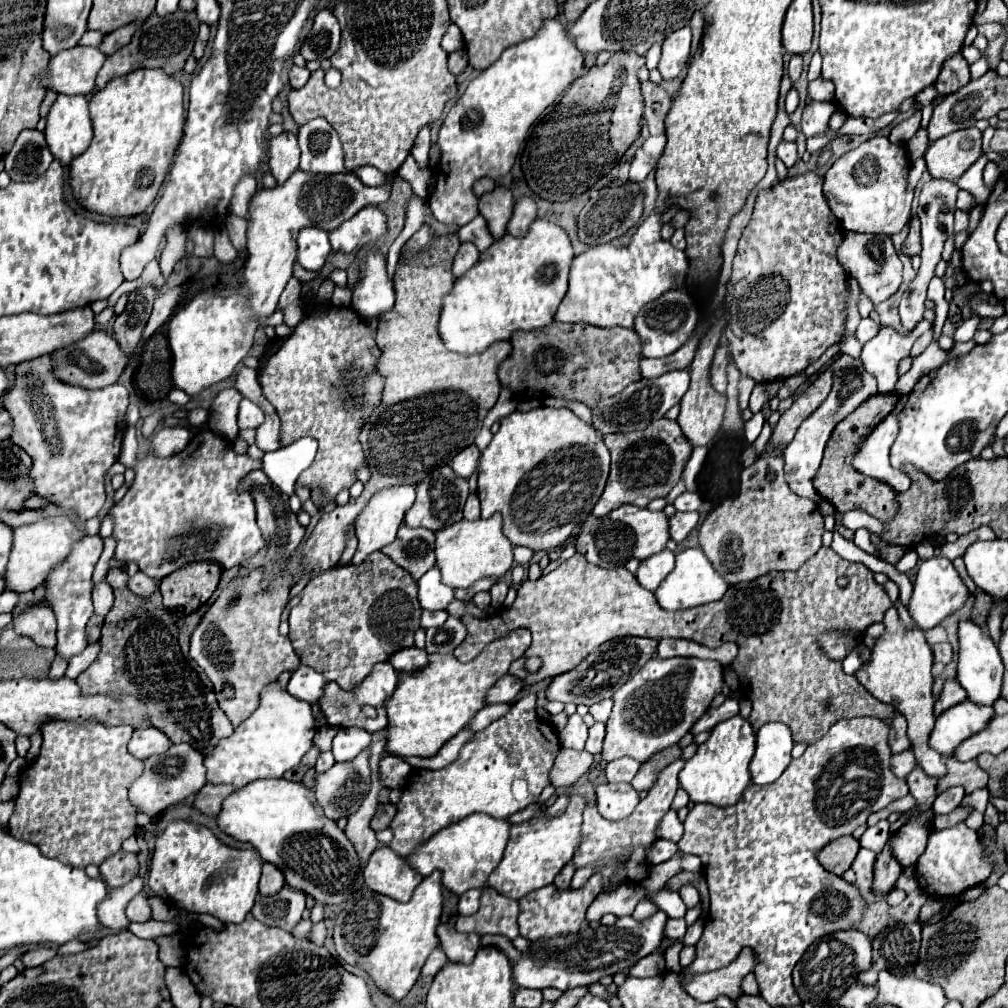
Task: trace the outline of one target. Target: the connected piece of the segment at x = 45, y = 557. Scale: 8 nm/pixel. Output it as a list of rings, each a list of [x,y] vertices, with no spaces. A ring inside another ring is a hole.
[[[57,516],[57,518],[43,518],[33,524],[25,524],[19,528],[13,528],[13,548],[7,562],[7,574],[3,576],[5,588],[13,592],[29,592],[41,586],[49,574],[49,570],[63,562],[67,552],[71,550],[71,544],[75,540],[83,538],[83,532],[77,528],[75,520],[71,516]]]

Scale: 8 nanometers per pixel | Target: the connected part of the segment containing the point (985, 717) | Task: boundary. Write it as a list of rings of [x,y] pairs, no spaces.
[[[965,698],[963,702],[947,708],[947,712],[935,718],[935,726],[929,736],[929,746],[943,756],[951,756],[951,752],[963,740],[967,740],[967,736],[981,732],[991,720],[991,716],[991,706],[979,706]]]

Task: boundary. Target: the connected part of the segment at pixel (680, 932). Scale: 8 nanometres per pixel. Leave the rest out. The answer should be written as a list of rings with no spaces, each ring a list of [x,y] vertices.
[[[669,918],[665,924],[665,936],[671,940],[681,940],[685,936],[687,924],[683,918]]]

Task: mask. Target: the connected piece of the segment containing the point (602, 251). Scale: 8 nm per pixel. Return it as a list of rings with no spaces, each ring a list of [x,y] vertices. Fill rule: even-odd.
[[[653,212],[641,226],[637,226],[629,246],[617,248],[613,244],[599,244],[575,256],[569,274],[569,290],[555,312],[555,320],[569,324],[585,322],[599,328],[631,328],[631,322],[643,304],[657,300],[663,292],[683,284],[687,256],[661,240],[659,220],[661,214]]]

